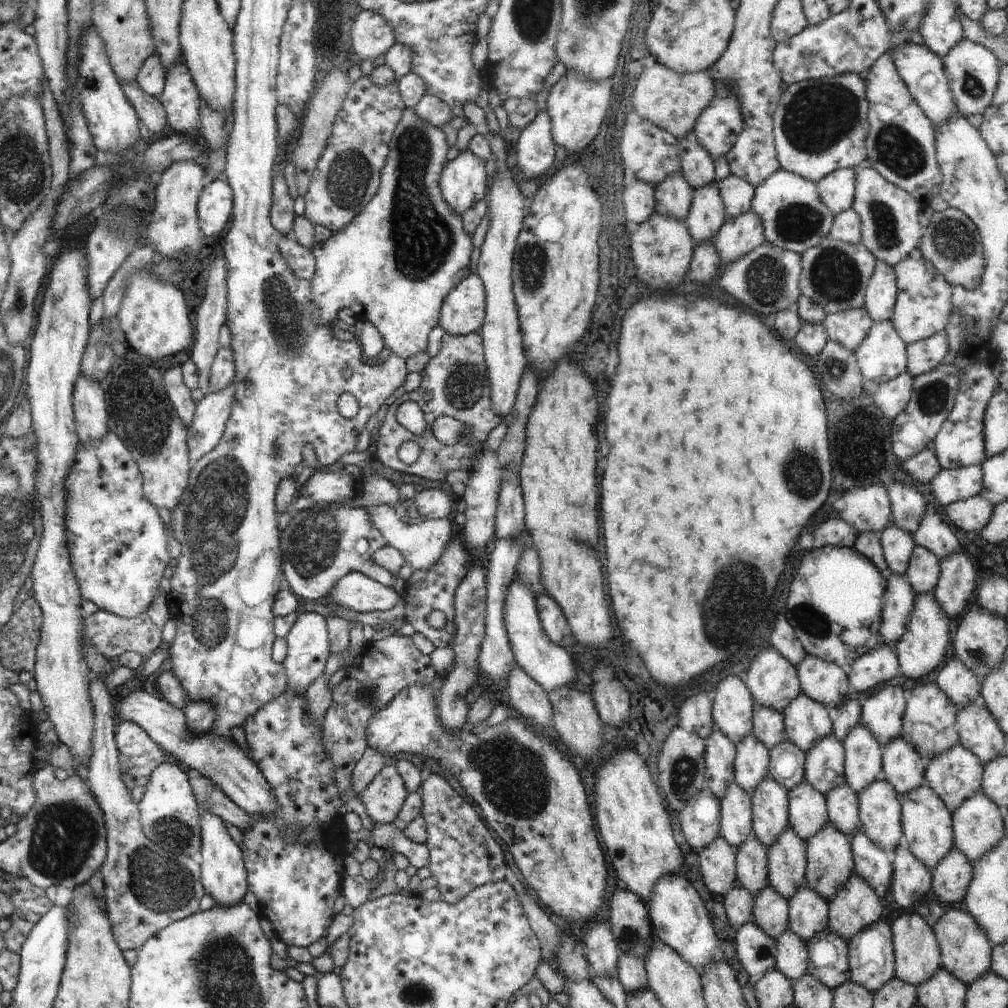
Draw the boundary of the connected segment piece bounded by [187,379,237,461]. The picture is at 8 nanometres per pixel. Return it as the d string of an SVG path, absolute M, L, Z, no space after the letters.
M236 382L220 392L206 394L196 404L194 422L187 430L187 448L189 460L198 461L205 456L214 446L218 446L220 438L224 436L224 428L230 417L232 406L237 399Z

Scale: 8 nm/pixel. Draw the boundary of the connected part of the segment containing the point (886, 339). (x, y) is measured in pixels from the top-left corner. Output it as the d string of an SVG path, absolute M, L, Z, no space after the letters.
M891 320L874 322L855 354L863 383L880 385L907 370L907 345Z

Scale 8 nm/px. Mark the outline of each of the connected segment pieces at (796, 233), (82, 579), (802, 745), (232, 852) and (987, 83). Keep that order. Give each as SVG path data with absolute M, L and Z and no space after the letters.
M782 168L755 187L751 208L762 220L764 237L768 245L800 255L829 236L835 216L830 212L830 208L820 200L816 183L804 180Z
M108 432L98 442L92 442L88 446L80 445L77 449L76 456L74 456L74 464L64 480L64 494L66 494L66 546L68 546L68 552L70 552L70 564L72 564L72 570L74 570L74 576L78 580L78 588L80 588L80 594L82 594L83 600L89 600L93 602L98 609L112 612L112 614L124 618L134 618L148 612L148 608L152 606L152 600L156 600L158 596L158 584L162 578L169 574L169 569L173 563L170 559L168 551L168 542L170 539L170 533L168 526L163 524L162 518L159 516L158 509L150 504L146 500L143 492L143 477L138 470L136 462L130 456L130 450L126 448L124 442L116 434Z
M804 692L784 708L782 718L787 740L794 742L802 752L808 752L824 736L833 734L827 707L814 702Z
M200 810L202 864L201 884L206 894L214 898L220 906L234 906L242 902L249 890L247 871L239 846L232 840L224 820L210 810Z
M964 37L941 60L959 113L964 117L975 114L983 115L986 109L993 104L992 98L998 86L999 70L1002 65L998 58L984 46L975 44Z

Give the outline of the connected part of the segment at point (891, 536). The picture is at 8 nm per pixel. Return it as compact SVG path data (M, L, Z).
M888 522L888 526L880 530L879 542L888 566L888 573L905 575L910 554L914 546L917 546L913 534L896 526L894 522Z

